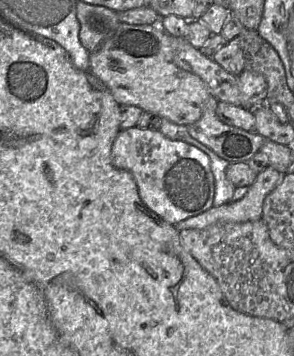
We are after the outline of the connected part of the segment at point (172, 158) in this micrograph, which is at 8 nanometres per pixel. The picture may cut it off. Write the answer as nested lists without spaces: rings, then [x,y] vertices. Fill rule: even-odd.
[[[138,126],[120,130],[111,149],[113,165],[129,171],[144,205],[169,224],[197,216],[213,206],[215,180],[208,155],[186,142],[171,140],[160,132]]]

